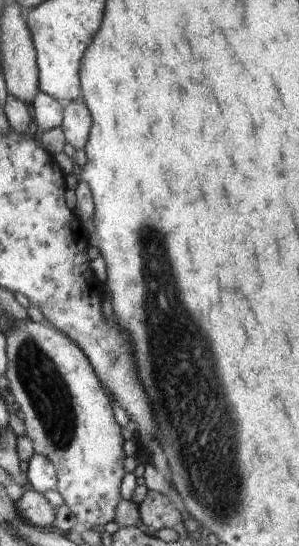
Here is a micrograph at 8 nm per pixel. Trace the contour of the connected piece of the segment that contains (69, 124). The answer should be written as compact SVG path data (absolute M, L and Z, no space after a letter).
M81 99L64 104L63 109L63 130L66 142L69 142L75 150L83 150L89 142L92 118L85 104Z

